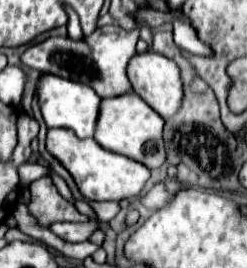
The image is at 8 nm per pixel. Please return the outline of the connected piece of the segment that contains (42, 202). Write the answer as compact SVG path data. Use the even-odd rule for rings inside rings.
M48 176L38 178L30 184L30 202L28 202L30 214L36 218L36 222L44 228L48 228L54 222L86 222L88 216L80 214L74 204L64 200L52 180Z

